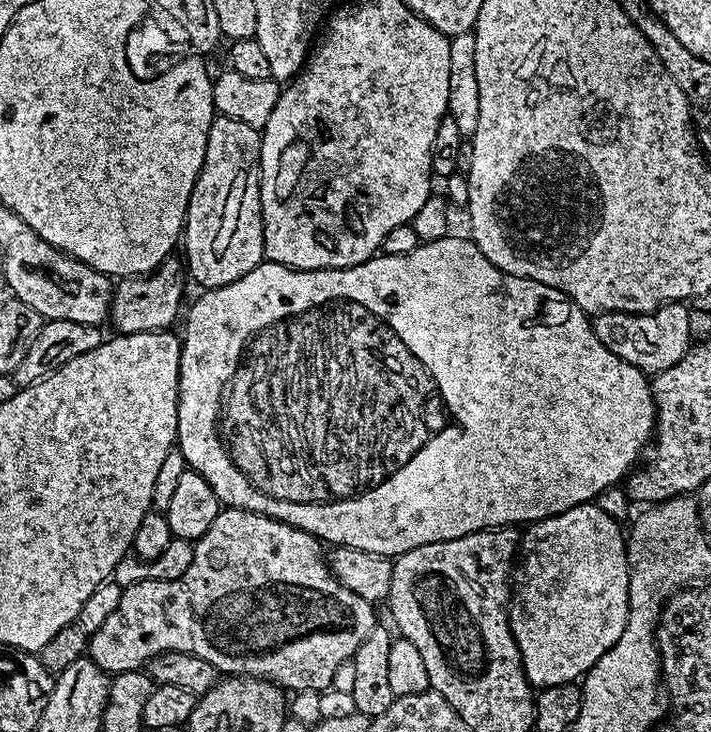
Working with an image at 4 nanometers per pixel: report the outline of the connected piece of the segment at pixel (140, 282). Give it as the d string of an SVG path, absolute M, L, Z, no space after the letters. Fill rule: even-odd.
M169 258L146 276L130 276L121 279L112 289L110 324L120 334L139 332L159 332L173 327L176 315L181 315L184 300L184 280L186 272L181 261ZM184 300L184 301L183 301ZM180 303L181 308L180 308Z

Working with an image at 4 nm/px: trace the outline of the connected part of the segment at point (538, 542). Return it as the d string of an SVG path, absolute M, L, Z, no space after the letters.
M596 502L579 504L562 514L554 514L545 520L533 520L531 524L523 529L520 537L518 552L522 560L524 556L524 564L517 563L515 565L514 575L510 580L508 625L512 631L514 642L520 651L520 661L524 667L524 673L533 689L539 690L579 681L598 662L598 658L602 658L602 654L606 654L606 650L610 650L614 646L614 642L618 642L618 638L622 638L622 630L626 628L629 609L628 574L630 571L630 557L626 551L626 536L623 531L620 533L615 518L610 513L603 512L598 505L599 503Z

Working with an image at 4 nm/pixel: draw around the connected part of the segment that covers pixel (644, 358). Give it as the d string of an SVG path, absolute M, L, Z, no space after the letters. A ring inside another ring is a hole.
M673 302L661 304L655 312L601 312L597 319L600 321L595 321L594 324L596 336L602 342L602 346L606 346L606 350L610 350L610 354L622 358L622 362L630 362L645 374L655 374L681 360L690 347L688 335L692 332L692 320L684 308L687 307Z

